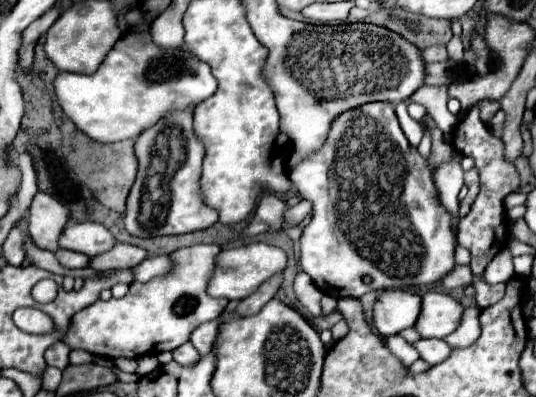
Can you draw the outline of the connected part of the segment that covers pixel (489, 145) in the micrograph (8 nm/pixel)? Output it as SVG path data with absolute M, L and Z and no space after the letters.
M478 106L470 108L468 114L464 116L464 120L460 120L456 124L456 128L452 130L452 138L454 138L454 150L464 156L472 156L476 160L476 168L480 172L480 194L476 196L470 212L464 218L460 218L458 234L456 234L458 244L468 248L472 254L472 262L470 262L472 272L476 276L480 276L482 270L486 268L486 264L508 244L506 242L508 240L508 236L506 236L508 222L506 222L506 212L504 212L504 198L518 188L520 178L518 178L516 166L504 158L504 142L500 138L496 138L490 132L490 128L480 120Z

